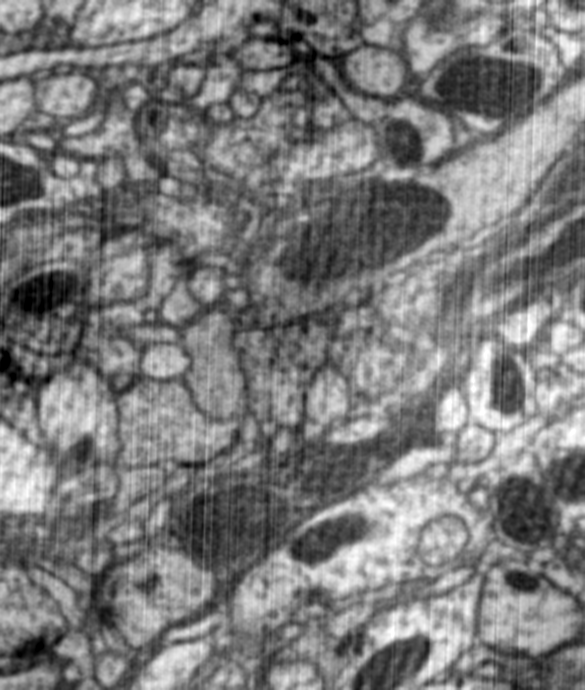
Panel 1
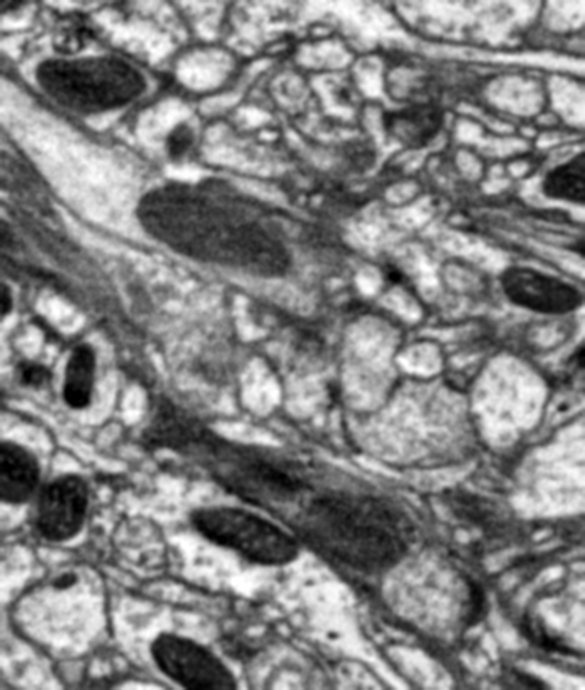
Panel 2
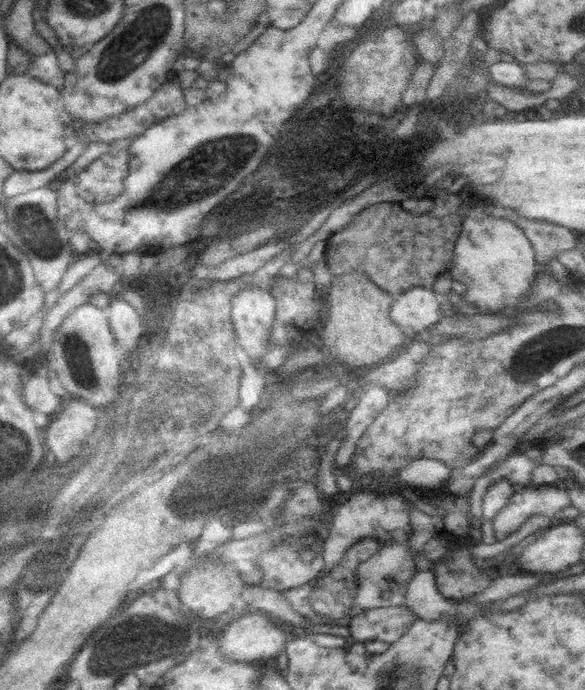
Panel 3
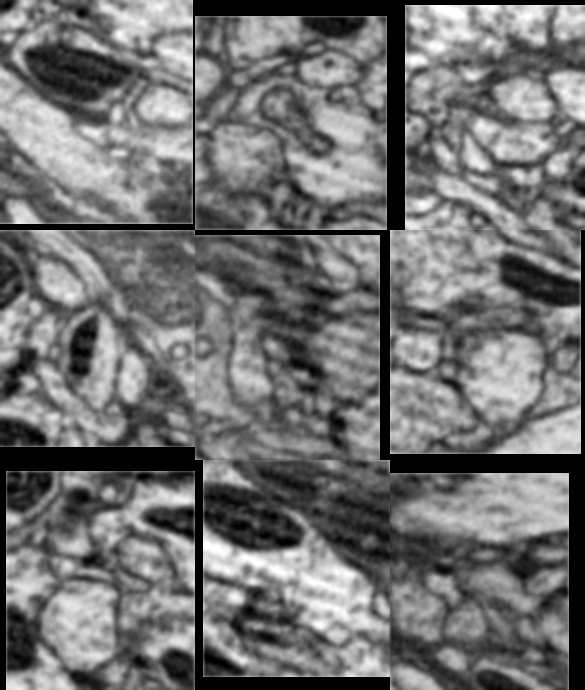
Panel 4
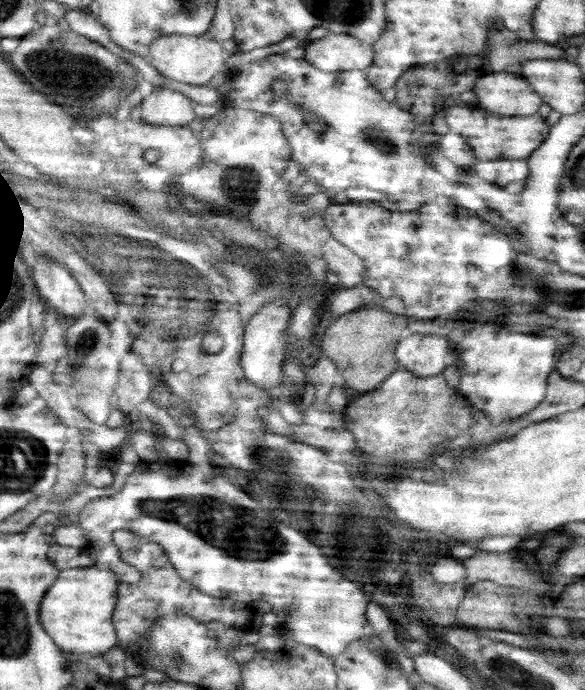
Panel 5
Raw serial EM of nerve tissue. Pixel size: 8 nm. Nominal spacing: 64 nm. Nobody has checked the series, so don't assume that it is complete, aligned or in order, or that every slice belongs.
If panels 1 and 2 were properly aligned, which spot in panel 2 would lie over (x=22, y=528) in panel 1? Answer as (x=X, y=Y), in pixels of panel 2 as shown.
(x=562, y=528)

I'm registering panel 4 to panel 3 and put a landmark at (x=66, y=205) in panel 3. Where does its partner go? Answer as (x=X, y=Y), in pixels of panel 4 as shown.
(x=104, y=536)

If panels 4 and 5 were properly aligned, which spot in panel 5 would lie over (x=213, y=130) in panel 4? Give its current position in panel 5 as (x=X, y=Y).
(x=216, y=114)

